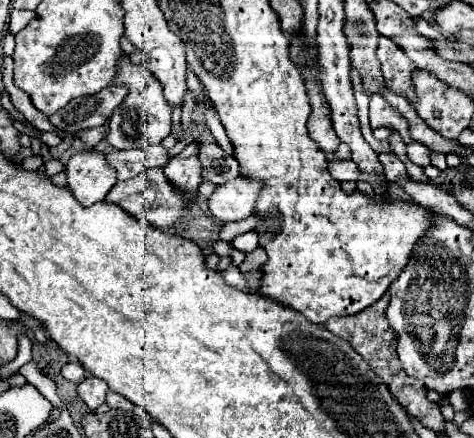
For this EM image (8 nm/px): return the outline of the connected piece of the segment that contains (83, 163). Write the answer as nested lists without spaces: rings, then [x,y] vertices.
[[[97,151],[77,153],[67,163],[67,189],[83,205],[91,207],[103,201],[105,195],[115,185],[115,175],[105,163],[105,155]]]

